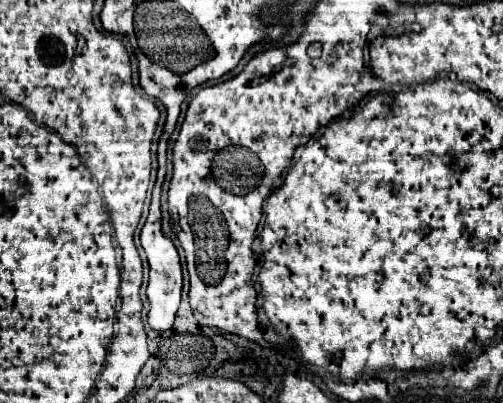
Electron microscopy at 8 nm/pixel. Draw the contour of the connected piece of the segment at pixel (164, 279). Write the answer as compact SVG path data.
M146 221L140 233L142 247L146 251L148 263L150 263L150 283L146 289L148 301L150 301L150 313L148 313L148 323L154 331L164 333L172 327L178 305L180 305L180 293L182 293L182 269L180 269L180 257L174 247L174 243L162 233L162 223L150 223Z

